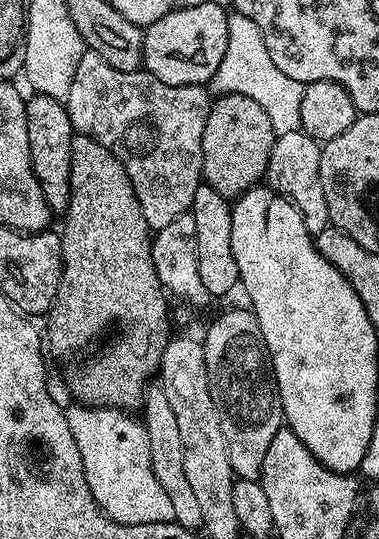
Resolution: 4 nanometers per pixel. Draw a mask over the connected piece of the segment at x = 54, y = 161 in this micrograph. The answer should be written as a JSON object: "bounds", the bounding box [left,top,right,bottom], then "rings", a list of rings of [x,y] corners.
{"bounds":[26,95,76,216],"rings":[[[34,95],[26,99],[26,120],[28,121],[28,149],[32,169],[40,181],[44,201],[48,201],[55,216],[65,216],[69,209],[69,177],[72,165],[72,143],[76,134],[72,121],[66,112],[65,102],[50,95]]]}

